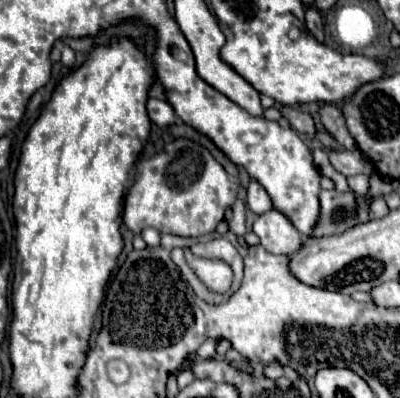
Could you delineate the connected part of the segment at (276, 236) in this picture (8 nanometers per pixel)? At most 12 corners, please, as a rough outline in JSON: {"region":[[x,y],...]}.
{"region":[[279,210],[261,214],[253,232],[271,254],[295,254],[299,230]]}

